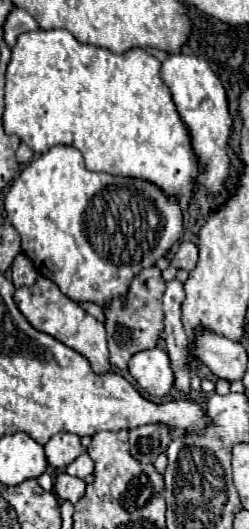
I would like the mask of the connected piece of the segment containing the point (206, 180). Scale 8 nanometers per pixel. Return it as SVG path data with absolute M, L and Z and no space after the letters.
M168 55L162 61L162 79L170 87L172 99L176 103L176 109L184 123L188 125L194 153L200 159L202 173L198 175L198 183L204 185L210 193L220 193L224 179L228 177L228 157L226 157L226 143L230 137L232 119L228 113L228 101L226 91L216 77L216 73L210 69L210 65L194 55Z

